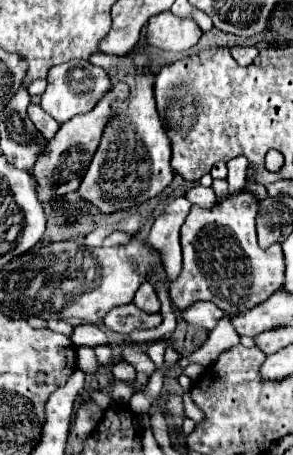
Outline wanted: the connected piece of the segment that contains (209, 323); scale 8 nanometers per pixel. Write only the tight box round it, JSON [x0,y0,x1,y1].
[180,301,224,339]

